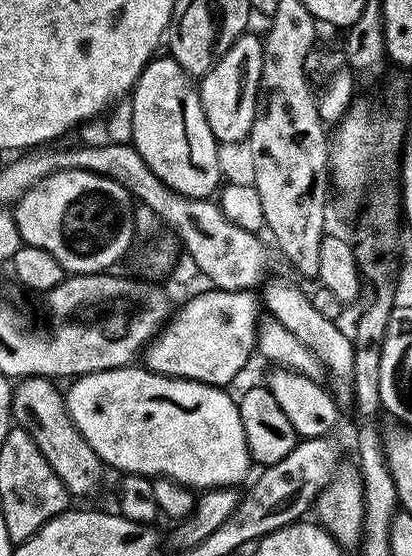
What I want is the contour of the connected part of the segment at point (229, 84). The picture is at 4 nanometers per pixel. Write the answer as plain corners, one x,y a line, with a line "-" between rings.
250,31
242,33
233,43
233,47
229,47
229,51
225,51
225,55
221,55
217,64
209,72
204,73
198,82
201,107
205,111
209,131
213,131
216,141
225,144
246,142
249,131
253,127
259,98
262,58
262,40

